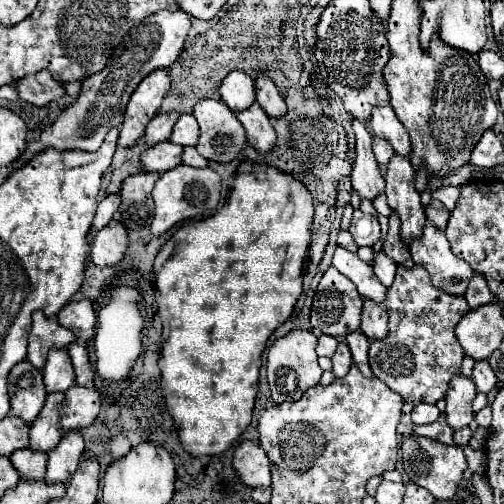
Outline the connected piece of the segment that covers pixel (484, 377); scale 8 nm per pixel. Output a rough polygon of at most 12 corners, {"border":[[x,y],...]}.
{"border":[[475,361],[477,391],[489,393],[497,377],[487,361]]}

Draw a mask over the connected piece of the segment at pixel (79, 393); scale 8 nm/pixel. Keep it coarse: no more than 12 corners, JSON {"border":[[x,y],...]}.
{"border":[[93,387],[65,393],[63,431],[79,431],[97,419],[101,399]]}

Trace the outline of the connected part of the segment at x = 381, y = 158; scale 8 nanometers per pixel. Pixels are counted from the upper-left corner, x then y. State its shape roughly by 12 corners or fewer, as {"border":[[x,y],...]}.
{"border":[[373,139],[373,153],[379,163],[395,155],[387,141]]}

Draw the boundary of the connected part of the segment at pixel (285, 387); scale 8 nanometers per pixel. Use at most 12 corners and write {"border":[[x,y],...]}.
{"border":[[295,329],[271,345],[277,405],[299,401],[323,371],[317,337]]}

